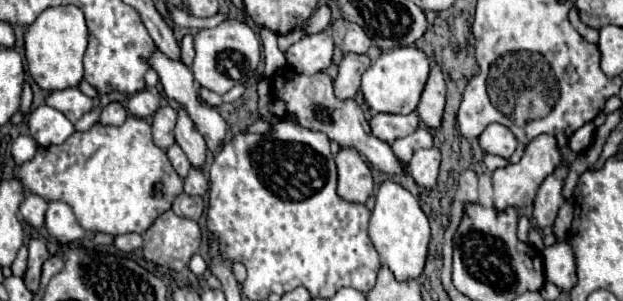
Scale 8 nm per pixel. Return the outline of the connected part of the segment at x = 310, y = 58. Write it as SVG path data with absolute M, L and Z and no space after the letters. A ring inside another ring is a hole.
M329 32L303 36L287 48L287 62L299 74L317 74L333 64L333 38Z

